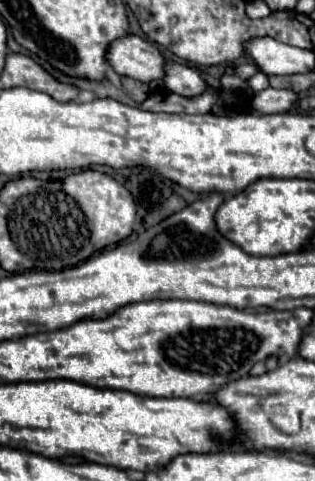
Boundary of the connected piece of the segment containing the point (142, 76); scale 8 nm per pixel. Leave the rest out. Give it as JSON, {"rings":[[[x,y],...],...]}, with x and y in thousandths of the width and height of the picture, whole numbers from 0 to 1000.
{"rings":[[[410,69],[352,85],[333,123],[378,156],[403,156],[454,173],[517,164],[517,110],[435,73]]]}

